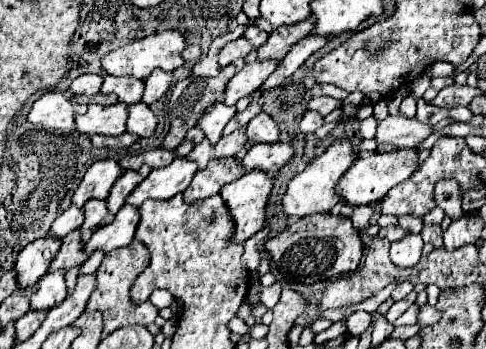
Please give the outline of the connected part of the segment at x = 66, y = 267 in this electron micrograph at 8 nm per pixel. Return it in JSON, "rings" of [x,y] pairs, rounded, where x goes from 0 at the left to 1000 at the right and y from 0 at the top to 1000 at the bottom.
{"rings":[[[148,662],[144,673],[136,673],[136,685],[128,685],[128,708],[111,748],[103,754],[99,777],[144,777],[148,765],[169,759],[177,742],[181,731],[169,719],[165,662]]]}

